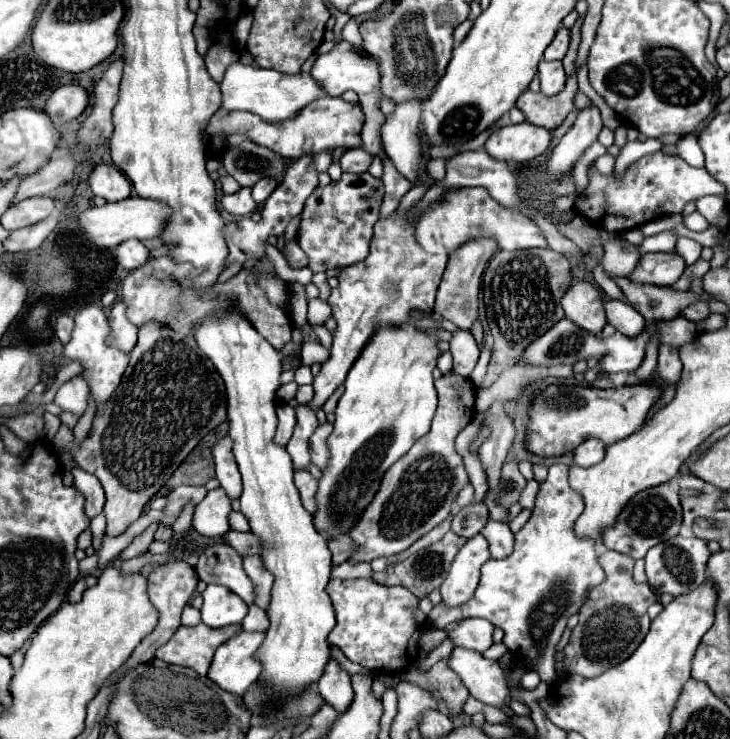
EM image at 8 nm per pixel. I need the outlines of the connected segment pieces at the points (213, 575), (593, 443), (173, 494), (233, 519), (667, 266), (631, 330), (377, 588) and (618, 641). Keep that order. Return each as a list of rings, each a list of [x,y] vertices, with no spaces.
[[[227,544],[207,546],[197,560],[197,576],[207,584],[221,584],[235,592],[245,604],[253,604],[253,582],[243,570],[243,558]]]
[[[597,438],[585,440],[573,450],[573,458],[577,466],[595,466],[603,460],[603,456],[605,456],[605,444]]]
[[[179,486],[173,488],[167,496],[167,506],[163,508],[163,526],[173,526],[173,522],[179,518],[181,510],[185,504],[193,504],[197,506],[199,500],[203,500],[203,496],[207,494],[207,490],[203,486]]]
[[[231,512],[229,524],[231,524],[233,530],[243,530],[243,532],[249,530],[249,522],[247,522],[247,518],[241,512]]]
[[[655,252],[645,254],[639,266],[629,274],[633,282],[671,286],[685,272],[685,260],[677,252]]]
[[[607,300],[605,312],[607,312],[607,322],[629,338],[635,338],[645,330],[643,316],[623,300]]]
[[[329,580],[327,594],[331,596],[337,612],[337,624],[329,634],[329,644],[335,644],[343,654],[361,666],[371,670],[383,670],[399,674],[417,656],[417,638],[421,638],[421,626],[417,624],[413,610],[419,598],[403,586],[383,586],[375,580]]]
[[[607,550],[599,556],[599,564],[605,572],[605,582],[589,592],[587,602],[579,610],[579,624],[573,628],[571,642],[563,650],[563,664],[567,674],[577,674],[583,678],[601,676],[605,668],[621,664],[637,650],[637,646],[647,636],[651,624],[647,608],[657,602],[651,586],[637,584],[633,580],[631,572],[635,560],[631,556]]]

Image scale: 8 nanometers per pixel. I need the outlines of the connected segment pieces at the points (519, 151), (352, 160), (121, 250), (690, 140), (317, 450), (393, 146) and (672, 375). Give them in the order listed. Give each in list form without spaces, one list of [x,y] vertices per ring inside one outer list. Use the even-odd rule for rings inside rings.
[[[529,122],[495,128],[485,142],[485,152],[503,162],[529,162],[545,154],[551,132]]]
[[[351,148],[351,150],[345,150],[341,160],[339,160],[339,166],[343,172],[353,172],[353,174],[359,174],[359,172],[367,172],[369,164],[371,164],[371,154],[365,152],[363,148]]]
[[[127,240],[115,248],[115,258],[125,270],[135,270],[147,262],[149,252],[139,240]]]
[[[687,134],[677,142],[677,148],[678,155],[683,160],[691,166],[701,168],[704,167],[705,159],[697,140],[698,138],[695,134]]]
[[[325,422],[325,424],[321,424],[315,432],[313,432],[313,436],[311,436],[311,440],[309,440],[309,452],[311,452],[311,460],[323,470],[325,466],[327,466],[327,458],[329,458],[329,448],[327,448],[327,438],[329,438],[329,434],[331,434],[331,430],[333,430],[333,424],[329,424],[329,422]]]
[[[407,100],[397,104],[395,112],[387,116],[381,126],[385,152],[409,182],[417,180],[417,170],[421,164],[419,116],[419,100]]]
[[[669,344],[659,346],[659,376],[669,384],[677,382],[681,376],[681,360],[679,360],[679,348],[671,348]]]

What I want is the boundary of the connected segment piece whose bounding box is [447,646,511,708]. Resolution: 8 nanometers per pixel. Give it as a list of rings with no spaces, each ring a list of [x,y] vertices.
[[[455,646],[447,658],[447,666],[461,678],[473,698],[503,708],[509,704],[509,688],[497,660],[485,658],[481,652]]]

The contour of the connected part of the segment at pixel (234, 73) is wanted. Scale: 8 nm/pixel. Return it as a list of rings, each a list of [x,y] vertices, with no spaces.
[[[235,62],[227,68],[221,86],[223,94],[223,108],[231,110],[245,110],[261,116],[267,122],[281,122],[291,116],[297,116],[307,104],[323,96],[323,88],[305,72],[299,74],[283,74],[277,70],[265,68],[251,68],[241,62]]]

